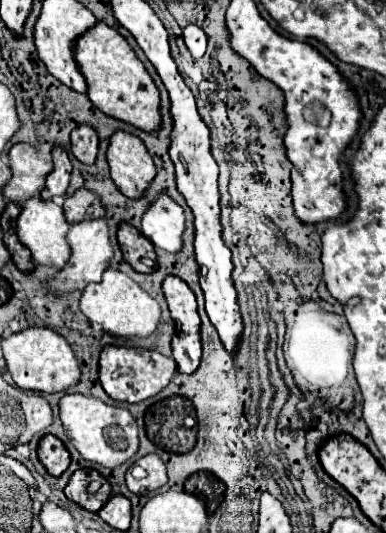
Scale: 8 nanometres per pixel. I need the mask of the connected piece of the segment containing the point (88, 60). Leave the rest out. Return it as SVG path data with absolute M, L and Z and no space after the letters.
M98 22L94 28L84 32L76 40L76 62L88 82L88 98L104 114L150 134L160 130L160 92L130 44L116 30Z

